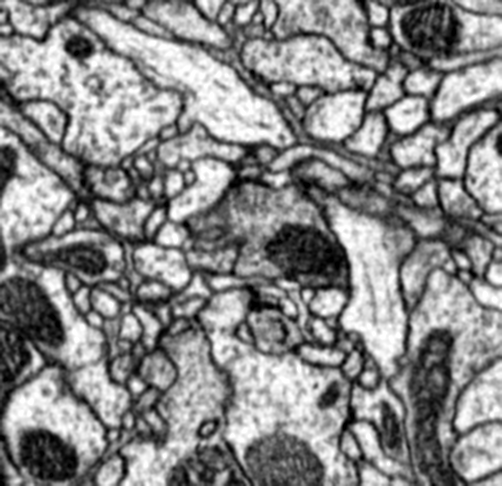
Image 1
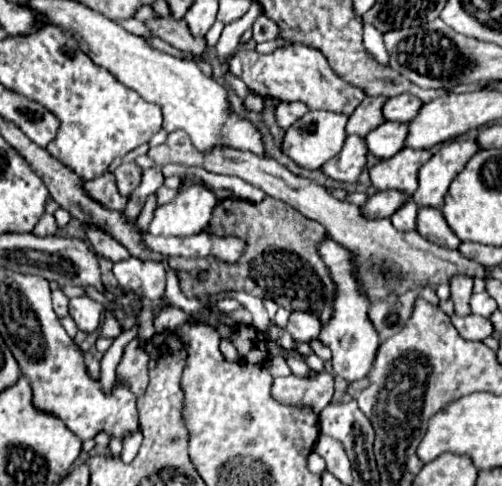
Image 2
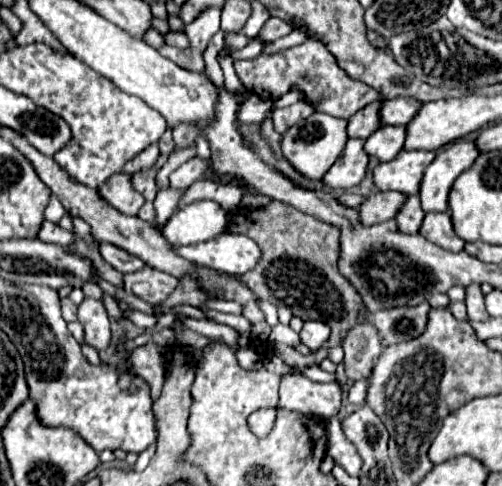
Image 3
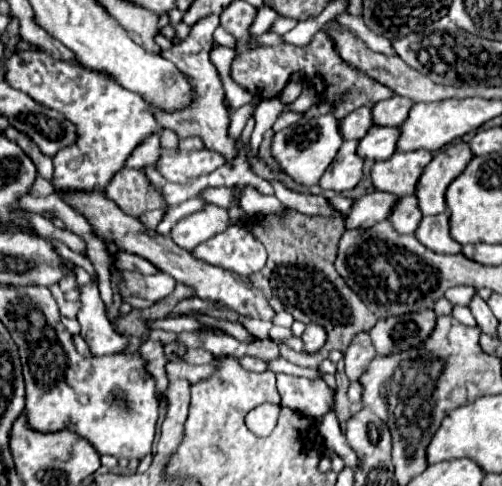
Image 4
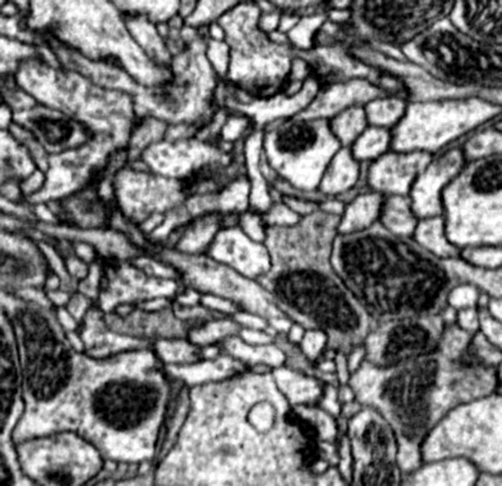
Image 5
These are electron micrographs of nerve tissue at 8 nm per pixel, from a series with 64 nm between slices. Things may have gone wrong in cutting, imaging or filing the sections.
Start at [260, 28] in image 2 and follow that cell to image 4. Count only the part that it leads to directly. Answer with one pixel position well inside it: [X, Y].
[284, 25]

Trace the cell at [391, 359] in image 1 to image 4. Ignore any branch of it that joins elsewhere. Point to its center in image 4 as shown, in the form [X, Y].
[358, 356]

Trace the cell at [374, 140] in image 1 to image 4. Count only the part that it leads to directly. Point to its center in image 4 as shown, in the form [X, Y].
[343, 175]

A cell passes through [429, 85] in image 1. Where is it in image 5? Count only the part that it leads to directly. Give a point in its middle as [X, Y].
[382, 111]

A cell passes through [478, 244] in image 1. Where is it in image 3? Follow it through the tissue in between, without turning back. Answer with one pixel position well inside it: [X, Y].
[476, 304]

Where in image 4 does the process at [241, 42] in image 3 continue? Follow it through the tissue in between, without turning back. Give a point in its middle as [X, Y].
[224, 39]

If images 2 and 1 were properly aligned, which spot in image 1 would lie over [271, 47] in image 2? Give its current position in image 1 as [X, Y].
[280, 30]

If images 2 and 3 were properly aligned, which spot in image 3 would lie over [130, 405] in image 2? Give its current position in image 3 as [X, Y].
[142, 412]

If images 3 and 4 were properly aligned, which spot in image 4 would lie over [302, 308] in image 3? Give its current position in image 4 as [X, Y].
[302, 308]

